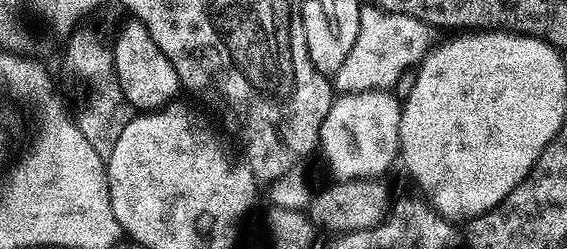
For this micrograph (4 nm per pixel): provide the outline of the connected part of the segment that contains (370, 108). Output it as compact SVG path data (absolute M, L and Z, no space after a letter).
M370 90L336 97L329 116L321 124L318 149L331 169L332 179L340 182L379 180L399 158L400 100L391 90Z

